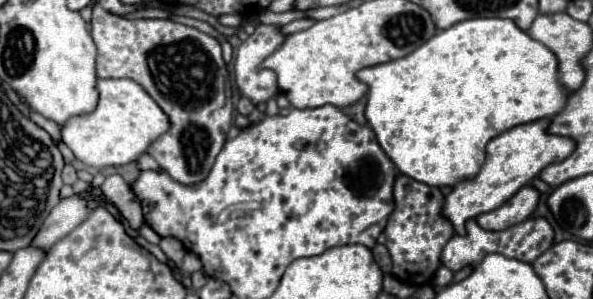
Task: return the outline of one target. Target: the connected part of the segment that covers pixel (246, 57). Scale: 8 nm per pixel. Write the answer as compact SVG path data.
M256 26L254 34L240 44L236 52L236 84L242 96L250 98L254 104L266 102L268 98L278 94L276 74L272 70L258 70L262 60L272 54L284 36L278 26Z

